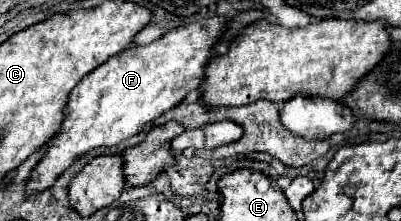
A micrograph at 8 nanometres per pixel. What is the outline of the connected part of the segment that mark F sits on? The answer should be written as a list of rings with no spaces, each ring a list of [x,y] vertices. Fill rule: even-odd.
[[[206,17],[172,29],[150,45],[134,45],[88,73],[72,89],[64,107],[60,131],[48,143],[44,157],[30,173],[26,185],[28,195],[50,189],[70,165],[92,149],[118,145],[120,141],[142,133],[146,125],[176,107],[204,81],[204,65],[210,61],[212,47],[224,31],[224,17]]]

